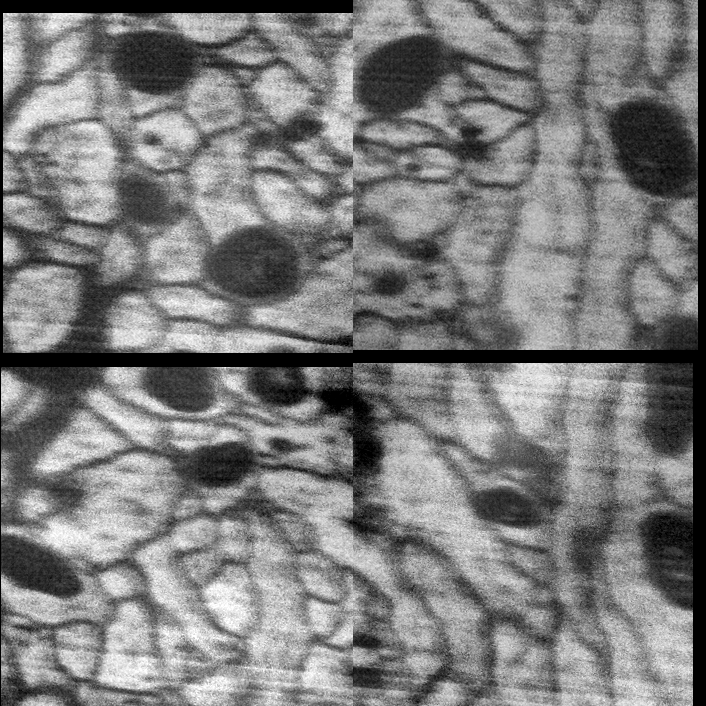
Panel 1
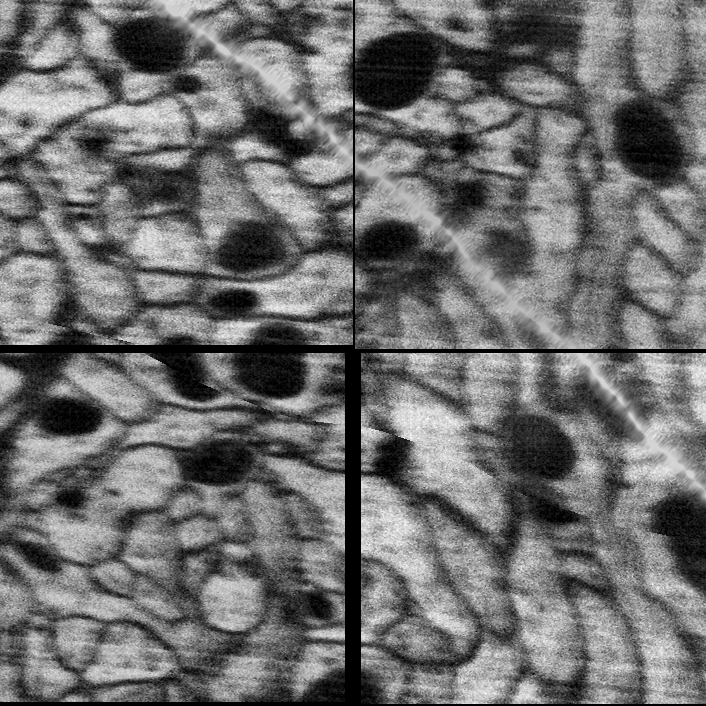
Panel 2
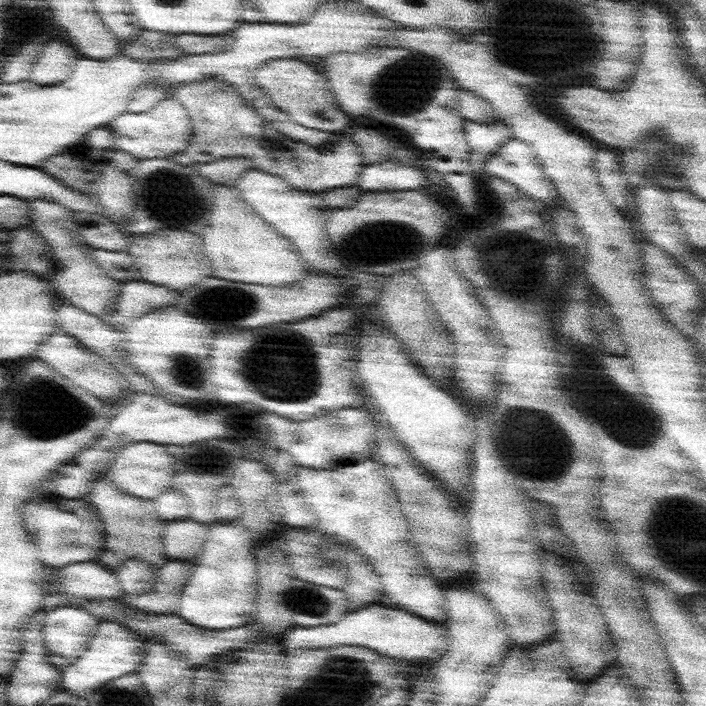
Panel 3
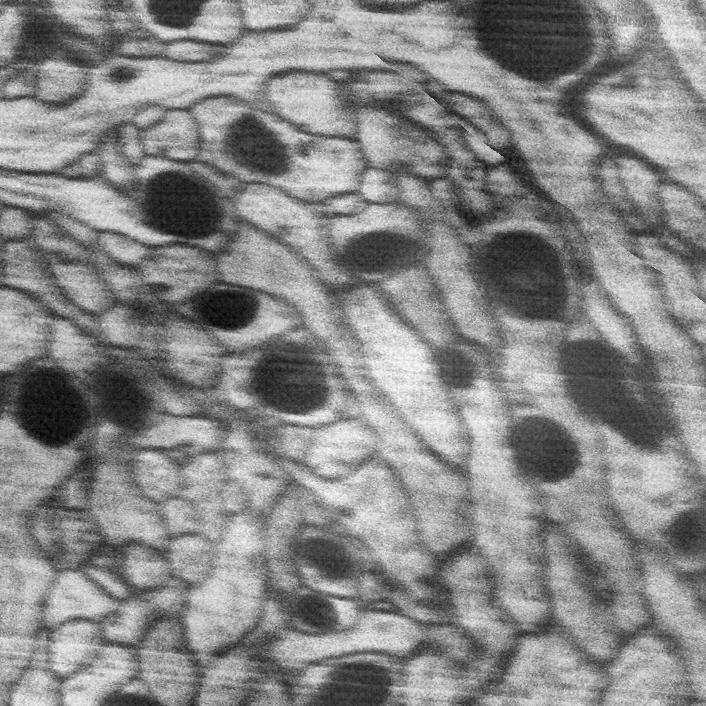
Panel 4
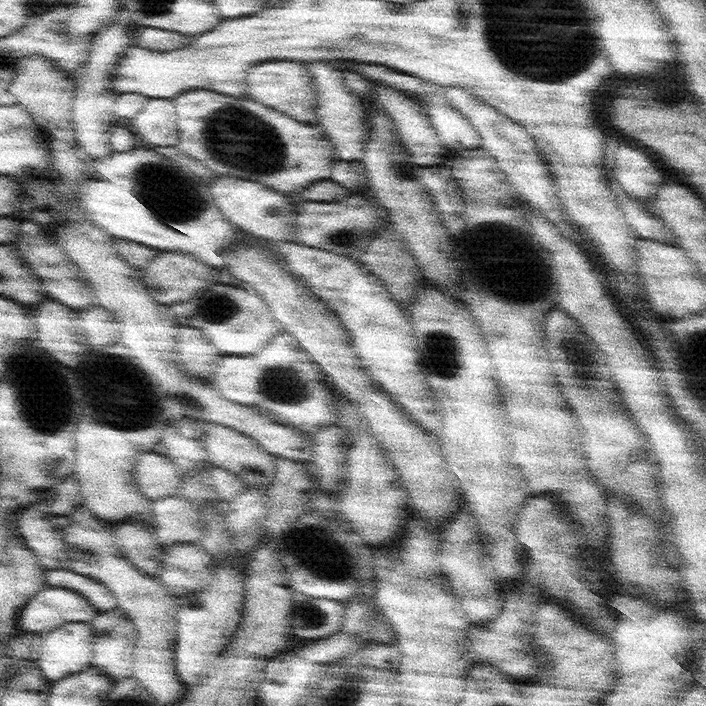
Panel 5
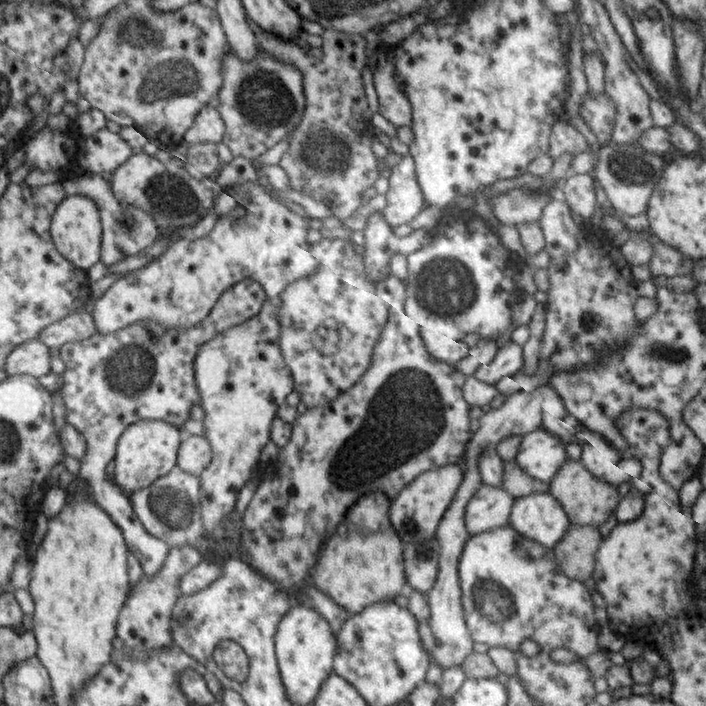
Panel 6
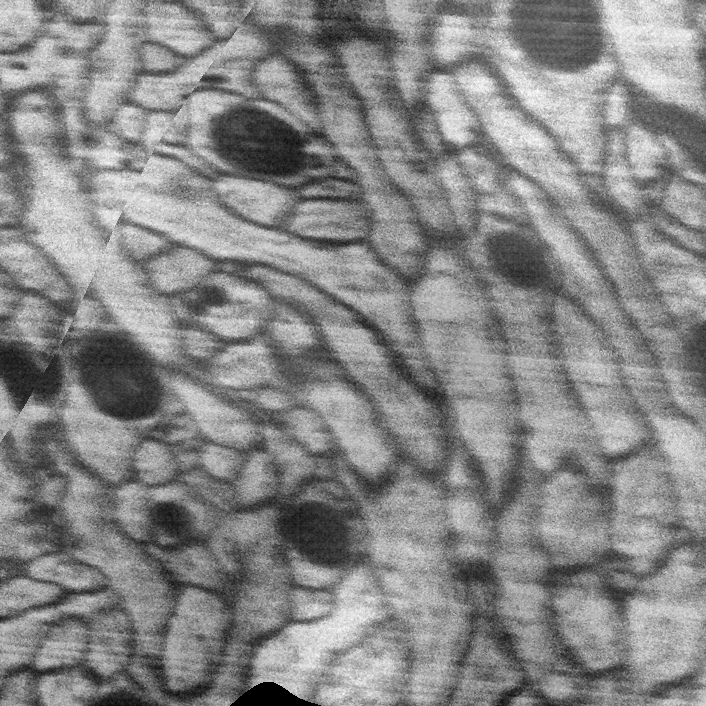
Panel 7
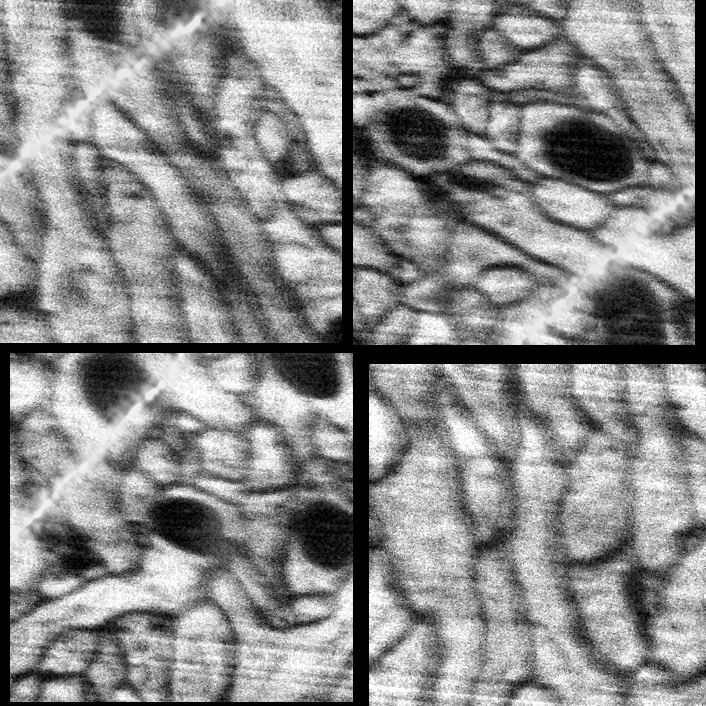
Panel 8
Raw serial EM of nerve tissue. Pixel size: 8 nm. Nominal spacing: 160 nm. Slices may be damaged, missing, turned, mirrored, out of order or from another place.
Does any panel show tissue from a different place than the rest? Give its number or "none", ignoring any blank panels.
6

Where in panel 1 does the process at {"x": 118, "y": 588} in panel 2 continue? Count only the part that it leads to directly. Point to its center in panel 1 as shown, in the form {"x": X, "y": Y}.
{"x": 123, "y": 582}

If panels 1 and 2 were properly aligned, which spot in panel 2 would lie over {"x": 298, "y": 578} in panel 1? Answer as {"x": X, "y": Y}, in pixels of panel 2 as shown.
{"x": 305, "y": 569}

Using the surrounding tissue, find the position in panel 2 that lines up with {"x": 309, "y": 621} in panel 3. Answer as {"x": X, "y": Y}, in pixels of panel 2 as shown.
{"x": 316, "y": 626}

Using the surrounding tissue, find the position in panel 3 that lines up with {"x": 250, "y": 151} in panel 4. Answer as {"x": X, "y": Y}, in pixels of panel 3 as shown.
{"x": 240, "y": 144}

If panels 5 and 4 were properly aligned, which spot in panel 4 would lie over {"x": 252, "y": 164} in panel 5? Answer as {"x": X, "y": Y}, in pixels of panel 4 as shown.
{"x": 269, "y": 177}

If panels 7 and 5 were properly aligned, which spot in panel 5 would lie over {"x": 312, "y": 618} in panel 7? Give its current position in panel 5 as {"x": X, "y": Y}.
{"x": 313, "y": 633}

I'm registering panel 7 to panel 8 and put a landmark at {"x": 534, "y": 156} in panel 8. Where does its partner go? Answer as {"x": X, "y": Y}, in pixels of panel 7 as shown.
{"x": 203, "y": 151}

